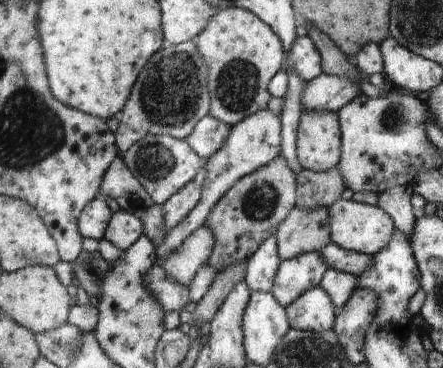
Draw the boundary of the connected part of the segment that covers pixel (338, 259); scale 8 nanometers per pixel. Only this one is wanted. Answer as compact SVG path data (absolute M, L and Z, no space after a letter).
M333 242L319 251L328 267L355 276L367 271L367 267L371 265L371 259L373 259L373 256L343 249L343 246L335 245Z

